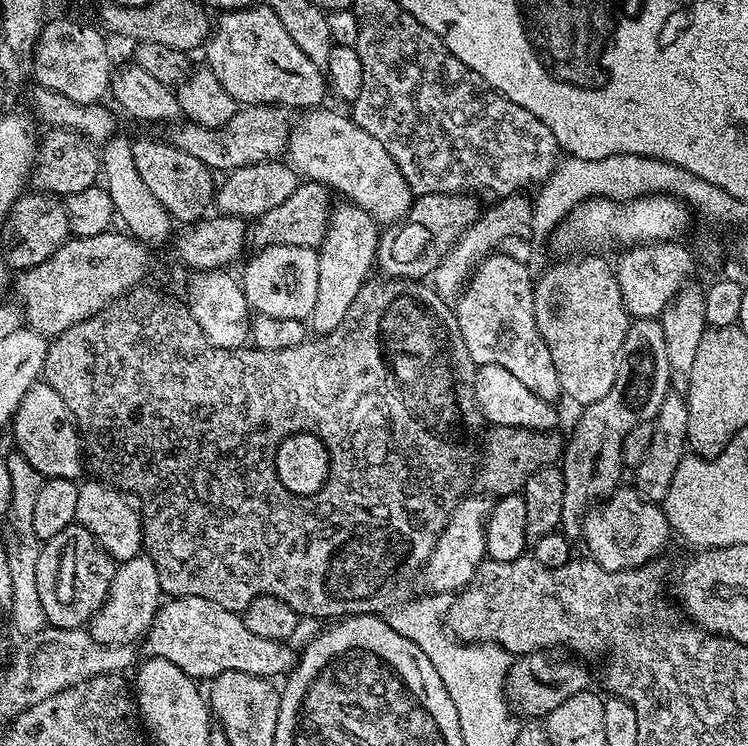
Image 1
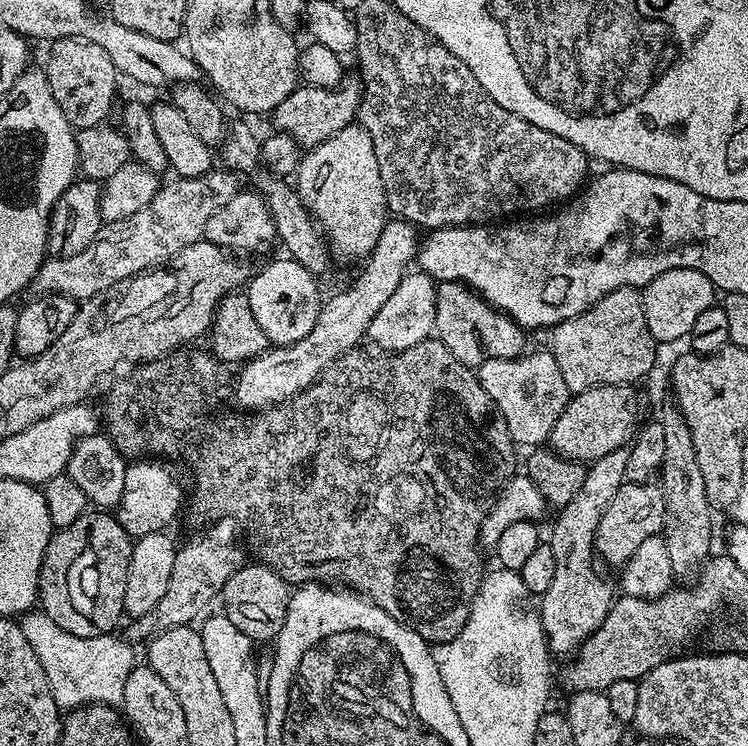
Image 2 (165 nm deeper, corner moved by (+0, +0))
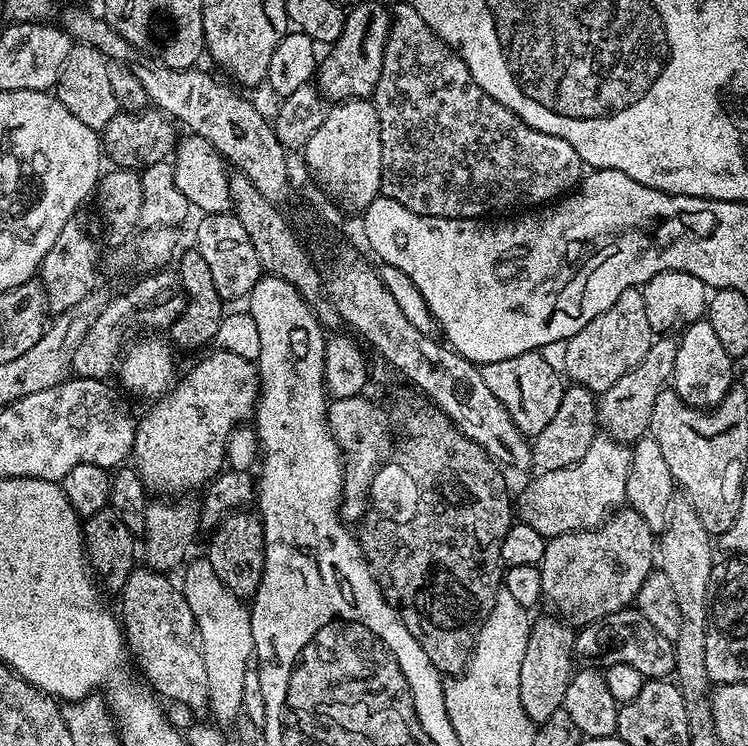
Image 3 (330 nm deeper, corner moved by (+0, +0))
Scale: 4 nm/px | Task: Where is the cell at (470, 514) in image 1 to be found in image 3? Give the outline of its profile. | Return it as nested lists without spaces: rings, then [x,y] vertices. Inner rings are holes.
[[[607,434],[597,435],[590,450],[586,450],[586,458],[582,458],[582,462],[578,462],[572,468],[540,472],[525,486],[520,500],[518,496],[519,523],[534,526],[534,530],[538,530],[538,534],[546,538],[561,536],[567,532],[588,532],[591,528],[599,528],[613,510],[619,509],[625,503],[626,478],[630,478],[631,458],[632,449],[629,445],[622,444]]]

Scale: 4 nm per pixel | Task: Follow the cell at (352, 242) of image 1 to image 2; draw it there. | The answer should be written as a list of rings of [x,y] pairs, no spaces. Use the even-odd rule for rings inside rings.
[[[359,123],[347,124],[338,130],[338,134],[326,138],[326,142],[307,149],[301,155],[300,164],[294,173],[294,187],[300,193],[301,202],[320,225],[320,231],[324,233],[328,247],[337,261],[363,261],[374,250],[374,246],[378,246],[378,237],[382,235],[390,213],[382,186],[382,174],[378,170],[378,158],[374,154],[374,142],[370,142],[370,134],[366,134]]]

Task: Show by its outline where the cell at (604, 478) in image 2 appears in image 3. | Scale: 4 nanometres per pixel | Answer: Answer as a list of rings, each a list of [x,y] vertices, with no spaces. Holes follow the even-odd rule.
[[[547,615],[533,623],[532,633],[526,642],[526,658],[522,658],[522,675],[518,686],[519,693],[522,694],[522,710],[526,710],[535,725],[546,722],[550,714],[563,709],[566,686],[570,686],[574,675],[573,629],[555,615]]]

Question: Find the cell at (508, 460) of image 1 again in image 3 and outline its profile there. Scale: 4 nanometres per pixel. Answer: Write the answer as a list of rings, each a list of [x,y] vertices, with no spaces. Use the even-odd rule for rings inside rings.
[[[664,334],[653,339],[646,358],[634,370],[630,370],[614,386],[599,393],[596,406],[596,419],[599,427],[614,440],[631,445],[648,432],[650,413],[654,411],[654,402],[658,394],[671,381],[674,370],[674,354],[676,340],[671,335]]]

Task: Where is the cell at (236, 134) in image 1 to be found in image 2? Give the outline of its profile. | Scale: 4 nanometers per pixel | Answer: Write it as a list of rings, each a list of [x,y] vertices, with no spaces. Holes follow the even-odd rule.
[[[345,74],[335,88],[309,88],[298,86],[276,107],[275,127],[279,131],[294,137],[301,149],[307,150],[326,142],[338,130],[353,123],[360,115],[360,103],[364,97],[364,85],[356,74]]]

